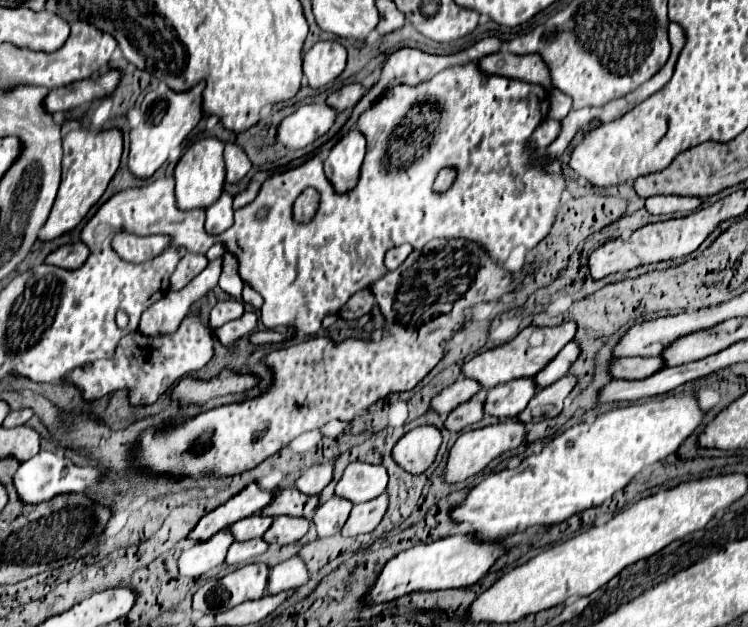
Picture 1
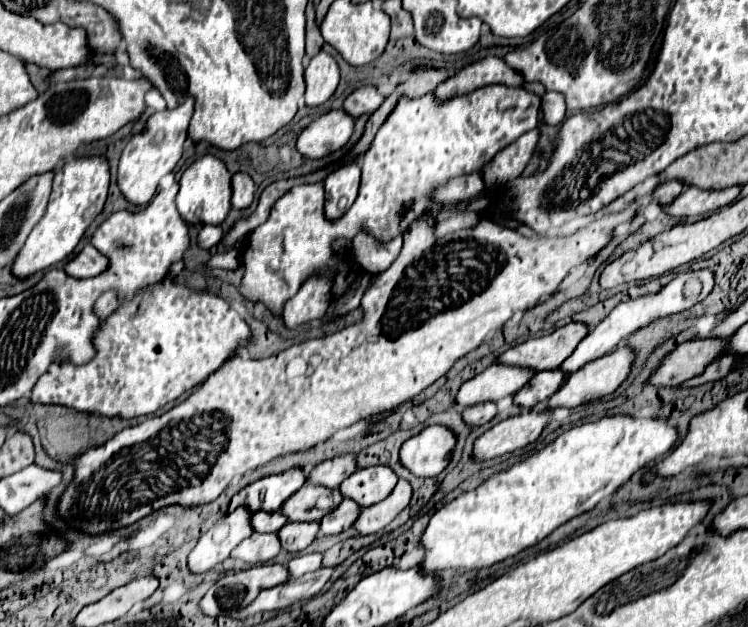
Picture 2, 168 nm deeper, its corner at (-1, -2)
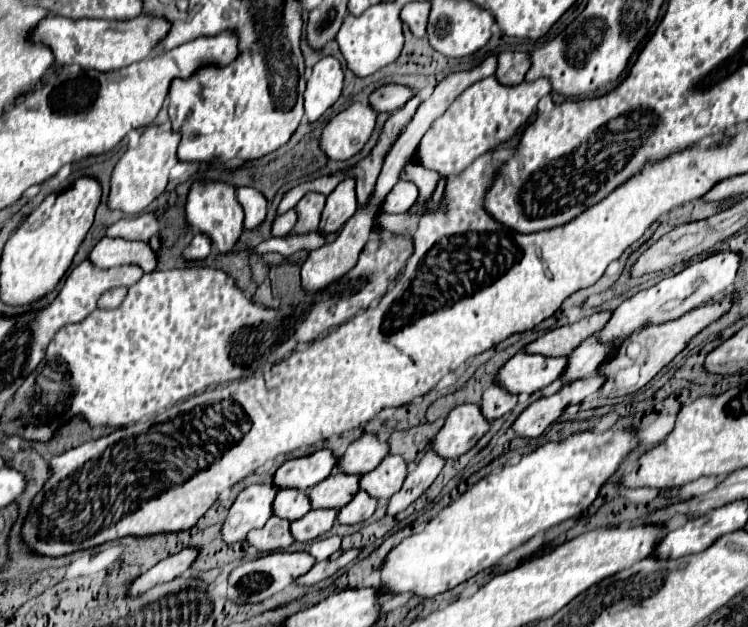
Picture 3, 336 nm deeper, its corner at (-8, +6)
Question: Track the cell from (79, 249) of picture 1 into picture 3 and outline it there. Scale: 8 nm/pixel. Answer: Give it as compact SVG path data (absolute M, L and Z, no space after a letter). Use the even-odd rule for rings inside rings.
M102 237L90 253L90 263L100 269L112 269L118 265L142 265L144 273L152 273L158 269L158 255L150 245L132 243L124 239Z

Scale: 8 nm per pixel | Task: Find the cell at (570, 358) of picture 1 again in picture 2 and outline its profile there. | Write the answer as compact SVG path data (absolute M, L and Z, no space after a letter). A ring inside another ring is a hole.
M711 269L685 271L685 273L679 273L671 283L667 283L665 287L661 287L661 291L657 291L657 293L651 293L651 295L645 295L645 297L639 297L639 299L633 299L633 301L619 303L619 305L617 305L617 307L615 307L615 309L613 309L595 329L589 331L589 335L577 345L577 349L573 351L573 355L567 357L567 359L561 363L561 369L565 369L565 373L573 373L573 371L581 369L585 363L589 363L589 361L593 361L593 359L599 359L601 355L605 355L605 353L617 349L619 345L623 345L625 339L627 339L631 333L635 333L635 331L643 329L643 327L651 325L653 321L671 317L671 315L675 315L675 313L681 313L681 311L685 311L685 309L697 305L699 301L703 301L703 299L711 293L713 285L715 285L715 279L713 279L713 271L711 271ZM707 271L709 271L709 273L707 273ZM691 277L701 279L703 289L701 289L699 297L687 299L687 297L683 295L683 285L685 285L685 281L691 279Z

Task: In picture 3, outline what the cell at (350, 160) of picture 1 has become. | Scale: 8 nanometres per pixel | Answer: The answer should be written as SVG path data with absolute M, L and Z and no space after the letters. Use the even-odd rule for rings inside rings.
M348 177L326 197L326 205L320 221L320 233L330 235L338 231L354 215L356 209L358 209L356 183L354 179Z

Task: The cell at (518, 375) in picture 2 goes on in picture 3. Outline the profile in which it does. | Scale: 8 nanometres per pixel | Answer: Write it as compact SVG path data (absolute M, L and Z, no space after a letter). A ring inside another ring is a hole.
M520 351L500 367L496 373L496 383L508 393L530 395L556 381L564 371L564 365L566 357L550 359L544 355L530 355Z

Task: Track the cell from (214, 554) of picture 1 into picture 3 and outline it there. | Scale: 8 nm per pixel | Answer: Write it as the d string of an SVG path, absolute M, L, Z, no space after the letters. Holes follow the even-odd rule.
M250 485L246 487L234 501L230 513L240 513L240 523L230 525L224 521L222 525L222 539L226 545L234 545L244 541L244 537L252 529L260 529L268 517L272 515L272 501L276 497L278 489L272 489L272 485Z

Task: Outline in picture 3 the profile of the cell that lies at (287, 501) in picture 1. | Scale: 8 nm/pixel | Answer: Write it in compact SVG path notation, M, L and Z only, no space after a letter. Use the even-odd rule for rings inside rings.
M332 473L324 481L320 481L316 487L308 489L308 499L312 509L340 509L344 503L350 503L352 497L358 491L358 475L346 475L346 473Z

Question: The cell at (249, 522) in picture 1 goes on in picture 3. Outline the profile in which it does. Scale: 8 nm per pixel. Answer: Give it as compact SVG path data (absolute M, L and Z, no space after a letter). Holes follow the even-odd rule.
M282 489L274 499L274 515L280 519L300 519L310 511L310 501L306 491L300 489Z

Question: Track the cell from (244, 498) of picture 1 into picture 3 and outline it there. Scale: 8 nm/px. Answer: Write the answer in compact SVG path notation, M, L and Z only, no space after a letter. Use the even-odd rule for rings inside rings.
M320 449L312 455L286 461L272 477L276 489L310 489L326 479L336 465L336 457L328 449Z

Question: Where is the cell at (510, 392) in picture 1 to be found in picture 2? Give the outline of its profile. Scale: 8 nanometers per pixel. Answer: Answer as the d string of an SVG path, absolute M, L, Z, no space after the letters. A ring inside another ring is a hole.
M559 367L551 371L541 371L513 399L521 409L533 409L535 405L545 403L563 385L565 377L565 371Z

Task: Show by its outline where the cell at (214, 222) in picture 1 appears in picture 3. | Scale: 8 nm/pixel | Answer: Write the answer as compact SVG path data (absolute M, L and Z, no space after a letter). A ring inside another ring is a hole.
M196 233L194 239L190 241L188 249L184 251L184 257L190 259L190 261L196 261L196 259L204 259L210 251L212 251L212 241L210 241L210 237L204 235L204 233Z

